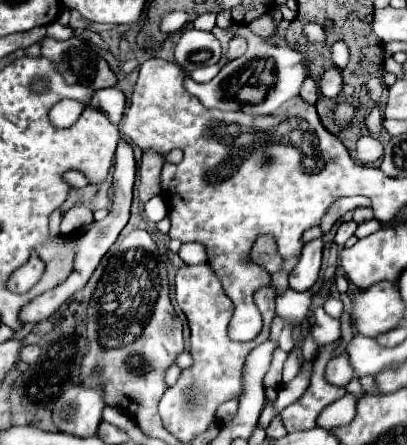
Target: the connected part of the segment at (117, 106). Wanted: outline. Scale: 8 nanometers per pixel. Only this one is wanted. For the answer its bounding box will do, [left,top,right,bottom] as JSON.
[94,87,126,125]

